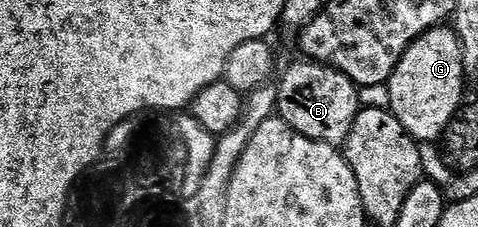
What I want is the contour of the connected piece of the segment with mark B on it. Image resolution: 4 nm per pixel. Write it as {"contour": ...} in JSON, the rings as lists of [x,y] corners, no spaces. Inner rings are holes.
{"contour":[[[301,61],[294,63],[277,80],[278,109],[277,118],[283,119],[296,133],[308,137],[312,141],[320,141],[324,145],[341,148],[346,142],[348,133],[352,133],[352,125],[360,110],[357,83],[334,67],[326,67],[323,63]]]}

